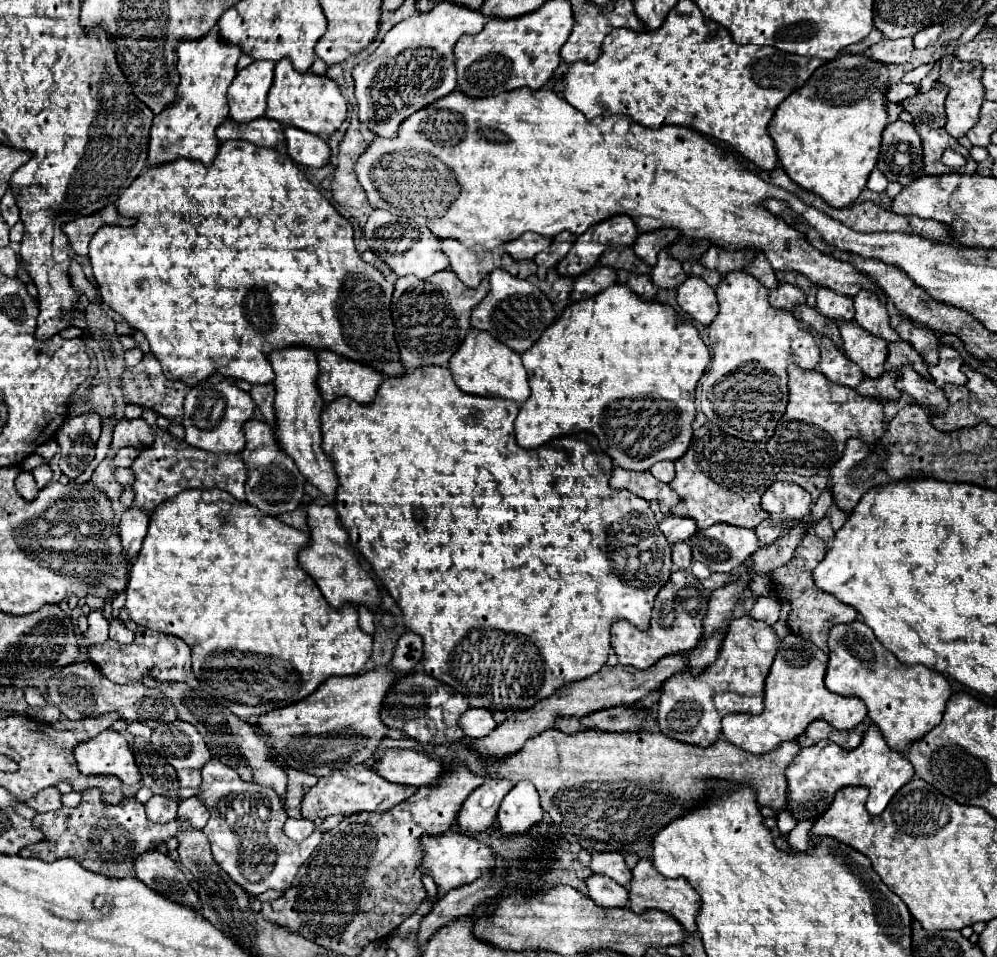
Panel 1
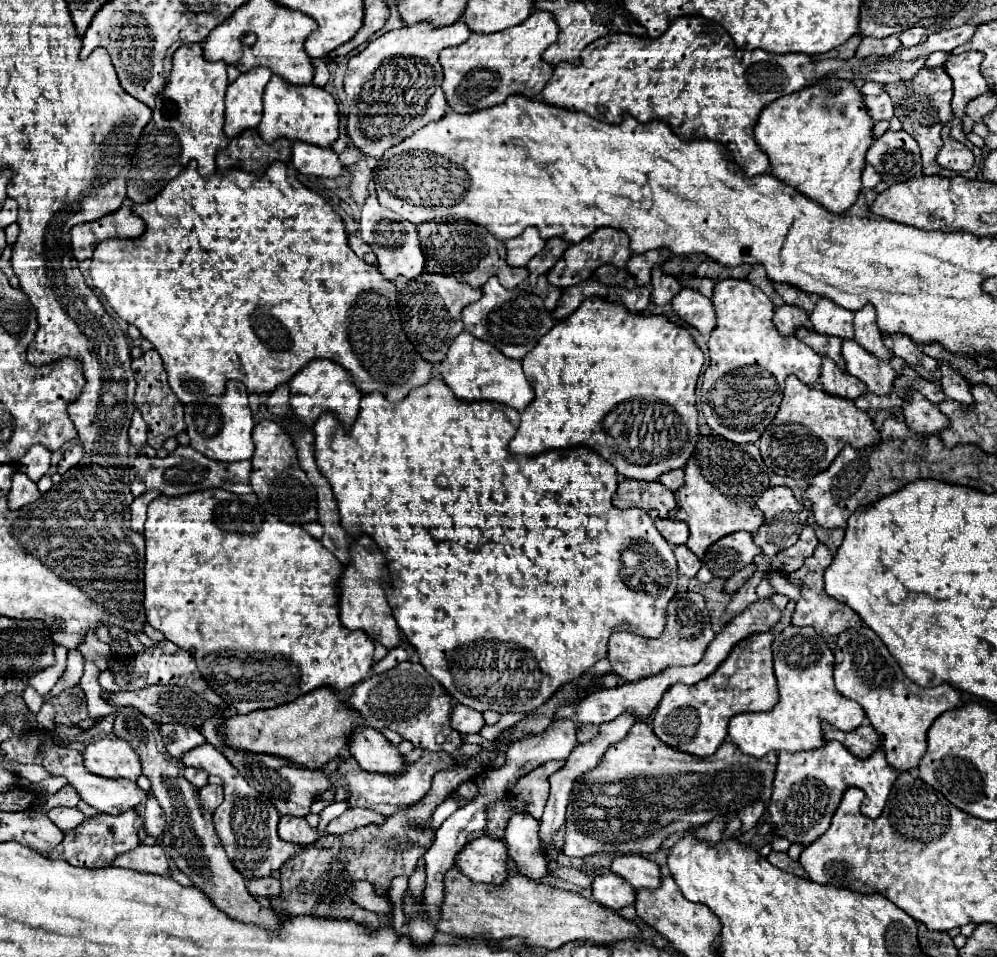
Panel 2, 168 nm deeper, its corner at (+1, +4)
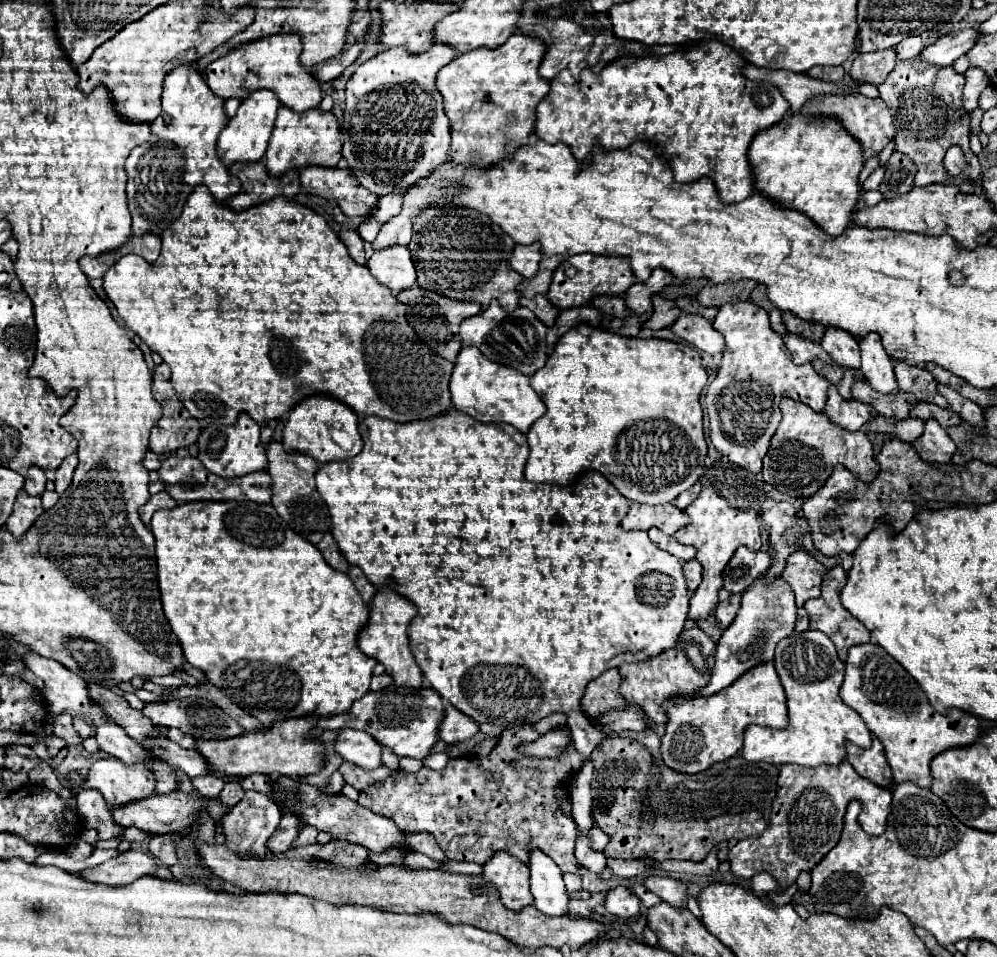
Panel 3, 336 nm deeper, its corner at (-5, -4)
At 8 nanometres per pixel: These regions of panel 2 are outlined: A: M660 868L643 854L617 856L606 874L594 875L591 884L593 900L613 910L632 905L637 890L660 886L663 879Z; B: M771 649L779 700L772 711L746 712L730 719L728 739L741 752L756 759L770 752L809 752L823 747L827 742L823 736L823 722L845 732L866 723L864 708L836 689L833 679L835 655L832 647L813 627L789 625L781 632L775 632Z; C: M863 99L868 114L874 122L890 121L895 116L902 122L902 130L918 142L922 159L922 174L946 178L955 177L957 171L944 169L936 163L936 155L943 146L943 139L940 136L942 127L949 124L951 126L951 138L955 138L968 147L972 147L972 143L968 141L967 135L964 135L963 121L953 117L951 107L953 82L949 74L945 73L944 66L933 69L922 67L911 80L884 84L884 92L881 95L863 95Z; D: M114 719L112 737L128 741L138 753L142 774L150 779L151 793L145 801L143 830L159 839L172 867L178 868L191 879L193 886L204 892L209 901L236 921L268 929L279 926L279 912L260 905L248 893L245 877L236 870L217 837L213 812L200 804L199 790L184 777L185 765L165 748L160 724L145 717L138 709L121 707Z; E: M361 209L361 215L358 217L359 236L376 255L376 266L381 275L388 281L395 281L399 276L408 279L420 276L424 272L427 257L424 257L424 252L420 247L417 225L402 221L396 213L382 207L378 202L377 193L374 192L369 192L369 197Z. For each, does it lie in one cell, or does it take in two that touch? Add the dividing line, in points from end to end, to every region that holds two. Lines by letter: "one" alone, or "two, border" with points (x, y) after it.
A: two, border (608, 871), (621, 876), (637, 889)
B: one
C: two, border (884, 92), (891, 100), (895, 115)
D: two, border (150, 794), (163, 810), (166, 820), (159, 839)
E: one

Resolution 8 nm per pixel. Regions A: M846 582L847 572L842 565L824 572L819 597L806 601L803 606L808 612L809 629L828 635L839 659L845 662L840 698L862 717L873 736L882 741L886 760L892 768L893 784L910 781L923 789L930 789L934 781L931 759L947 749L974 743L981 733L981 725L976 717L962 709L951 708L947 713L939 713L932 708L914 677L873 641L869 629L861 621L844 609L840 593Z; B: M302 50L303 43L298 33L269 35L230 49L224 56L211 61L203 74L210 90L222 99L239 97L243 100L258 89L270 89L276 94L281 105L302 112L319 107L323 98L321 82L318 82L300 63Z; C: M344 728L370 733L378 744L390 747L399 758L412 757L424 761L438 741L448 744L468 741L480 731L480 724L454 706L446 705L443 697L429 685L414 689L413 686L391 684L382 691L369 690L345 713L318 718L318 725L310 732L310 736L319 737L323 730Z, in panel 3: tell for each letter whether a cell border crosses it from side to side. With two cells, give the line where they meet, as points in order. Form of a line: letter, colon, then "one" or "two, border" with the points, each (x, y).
A: two, border (872, 641), (853, 644), (846, 651), (845, 661)
B: one
C: two, border (446, 705), (438, 728), (440, 739)

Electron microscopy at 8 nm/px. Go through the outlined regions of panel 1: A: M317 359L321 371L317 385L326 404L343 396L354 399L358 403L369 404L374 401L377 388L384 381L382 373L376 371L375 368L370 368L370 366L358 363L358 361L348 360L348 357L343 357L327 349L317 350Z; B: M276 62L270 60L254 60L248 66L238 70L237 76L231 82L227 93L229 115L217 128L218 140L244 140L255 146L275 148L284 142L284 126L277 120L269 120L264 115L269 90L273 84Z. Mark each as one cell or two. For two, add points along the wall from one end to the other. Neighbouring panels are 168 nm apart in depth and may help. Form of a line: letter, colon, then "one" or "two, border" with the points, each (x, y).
A: one
B: two, border (263, 115), (245, 122), (238, 122), (230, 116), (228, 117)

